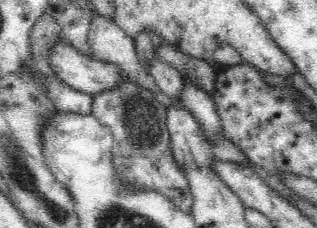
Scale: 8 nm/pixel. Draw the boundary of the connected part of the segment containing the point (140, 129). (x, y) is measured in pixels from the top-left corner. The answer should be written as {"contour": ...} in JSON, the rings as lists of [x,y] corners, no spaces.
{"contour":[[[124,76],[117,87],[93,95],[90,114],[112,131],[112,158],[118,177],[132,187],[152,189],[168,197],[181,211],[191,212],[193,198],[183,167],[170,147],[165,106],[152,91]]]}

